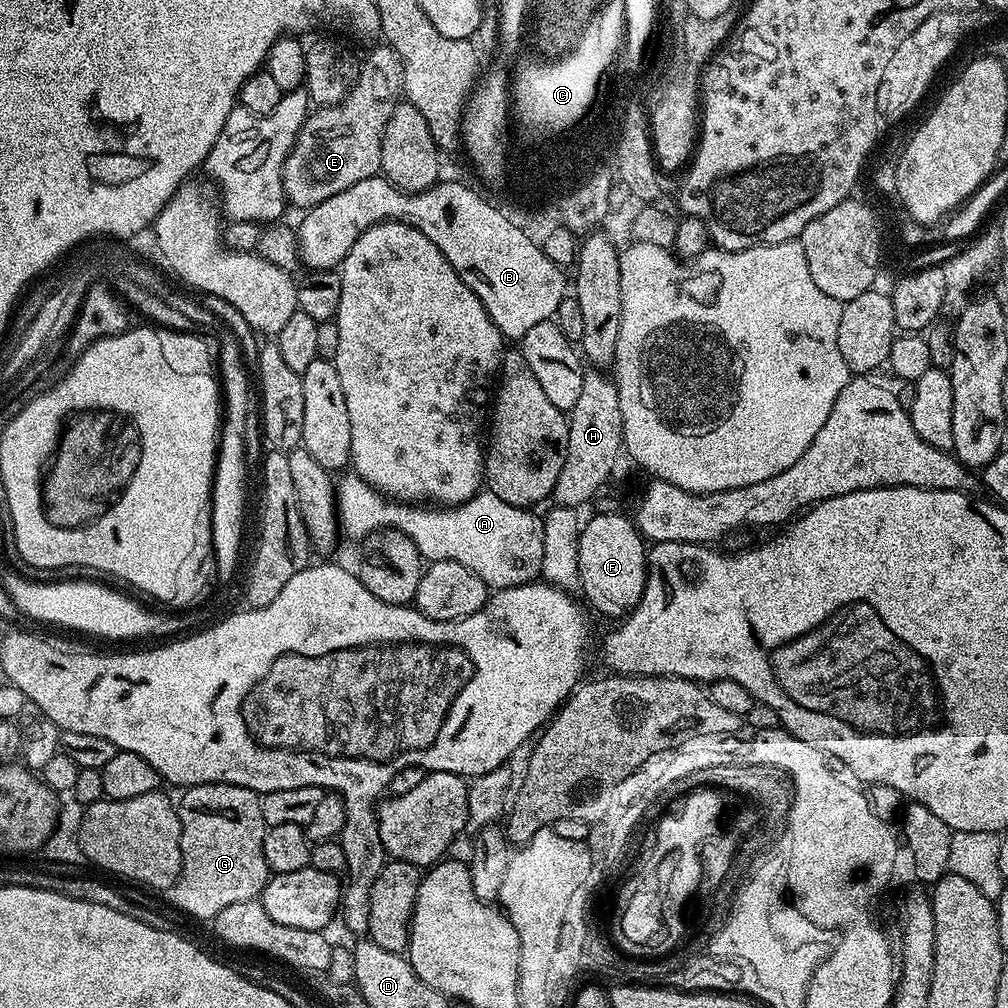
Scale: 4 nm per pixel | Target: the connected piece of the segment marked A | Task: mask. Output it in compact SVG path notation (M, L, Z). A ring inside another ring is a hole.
M341 475L338 480L336 510L345 537L349 536L350 539L360 542L371 536L372 533L381 530L401 532L412 539L414 546L425 561L462 562L462 566L479 572L482 582L486 582L489 589L492 590L530 584L540 576L544 522L539 515L535 516L535 511L512 506L496 497L489 490L481 490L475 496L471 496L466 503L455 506L413 506L411 503L397 502L385 496L384 493L372 488L358 475L344 475Z

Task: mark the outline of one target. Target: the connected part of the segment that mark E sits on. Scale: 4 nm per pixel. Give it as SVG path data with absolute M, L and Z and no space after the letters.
M390 46L383 47L363 57L360 76L341 104L317 107L302 126L284 163L284 194L289 205L297 204L300 210L313 208L318 202L354 186L354 182L362 182L362 178L370 178L380 172L382 134L390 114L394 114L396 105L401 103L404 86L398 54Z

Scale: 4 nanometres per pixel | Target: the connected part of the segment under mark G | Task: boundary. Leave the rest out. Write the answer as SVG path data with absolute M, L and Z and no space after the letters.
M194 784L183 789L184 797L178 800L180 813L180 845L182 866L170 895L188 916L196 920L211 921L226 906L234 902L255 900L268 884L268 863L264 857L266 825L260 809L260 796L249 788L233 784Z

